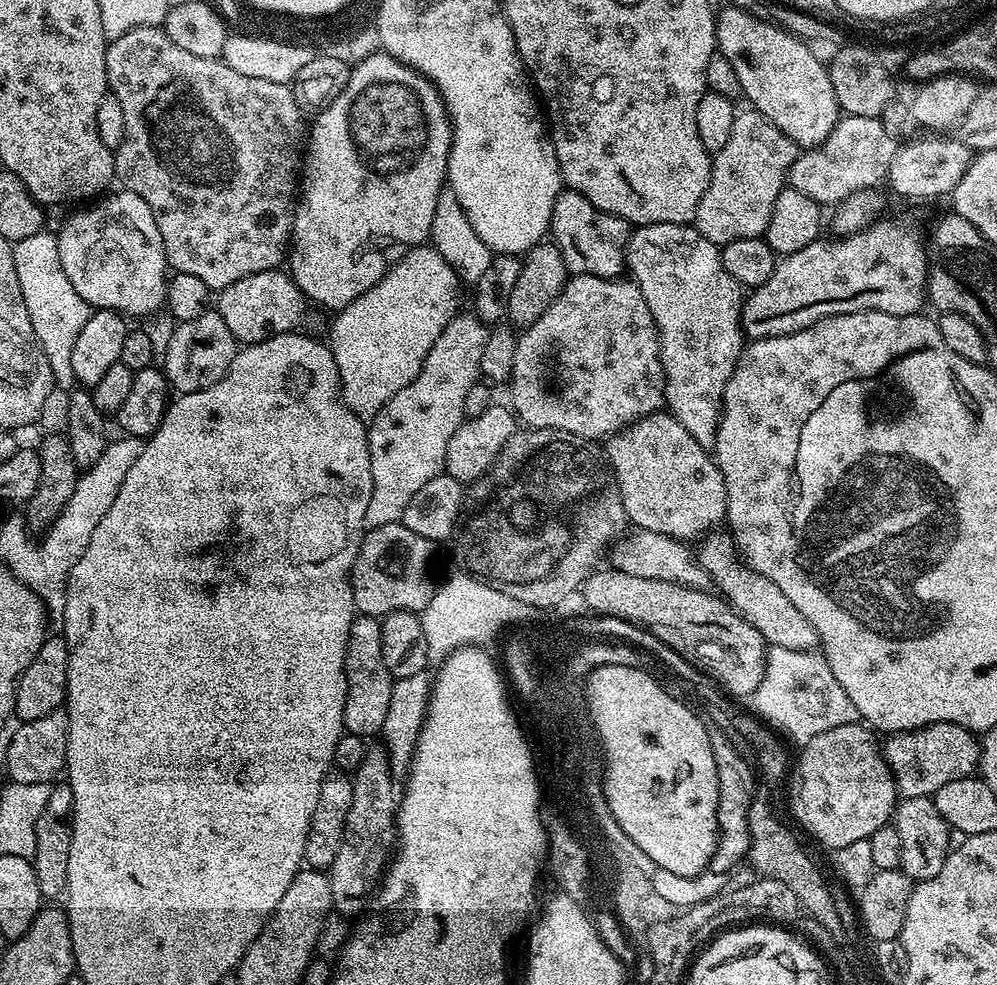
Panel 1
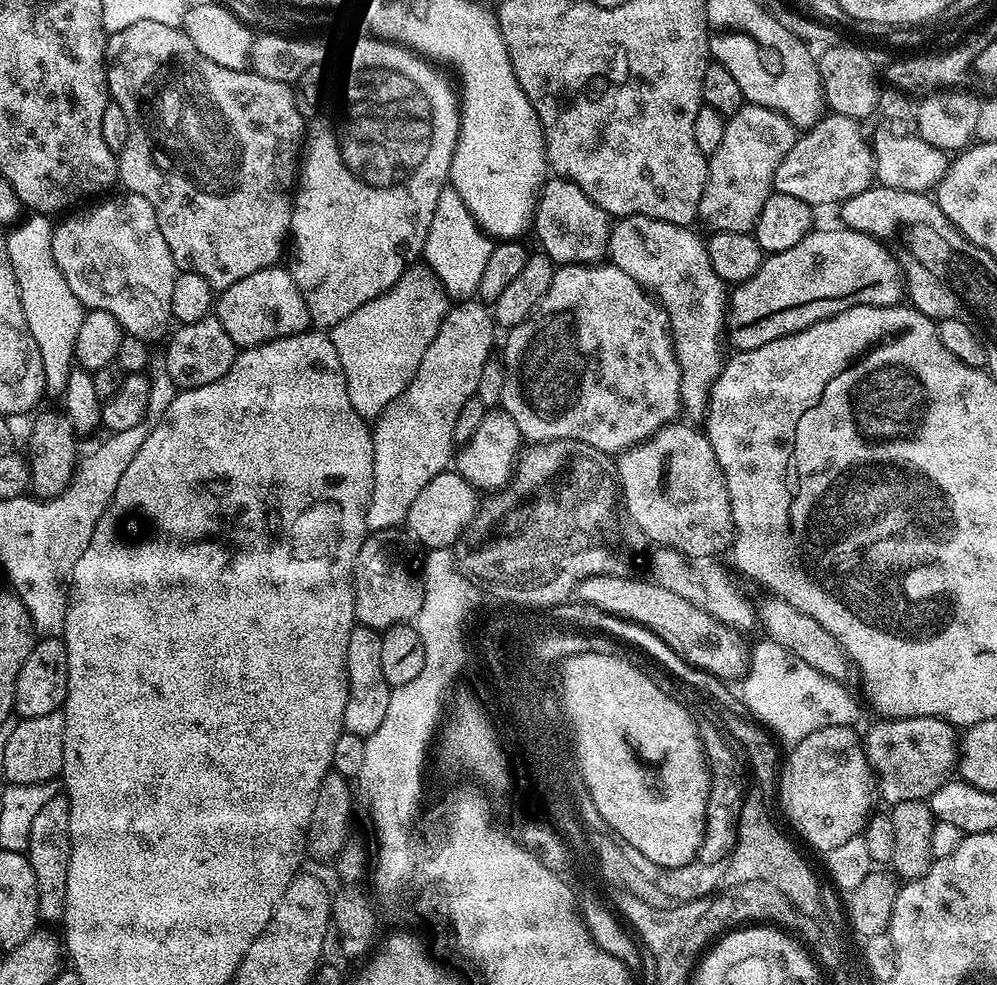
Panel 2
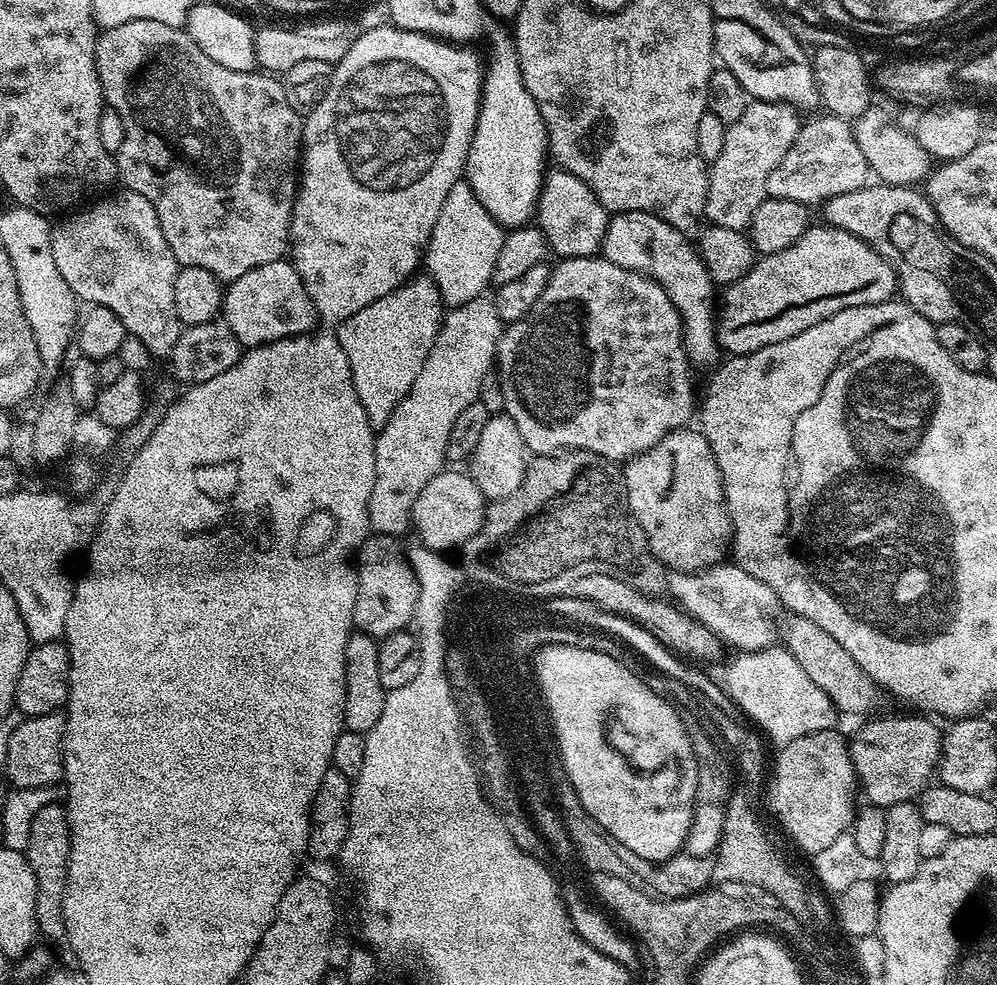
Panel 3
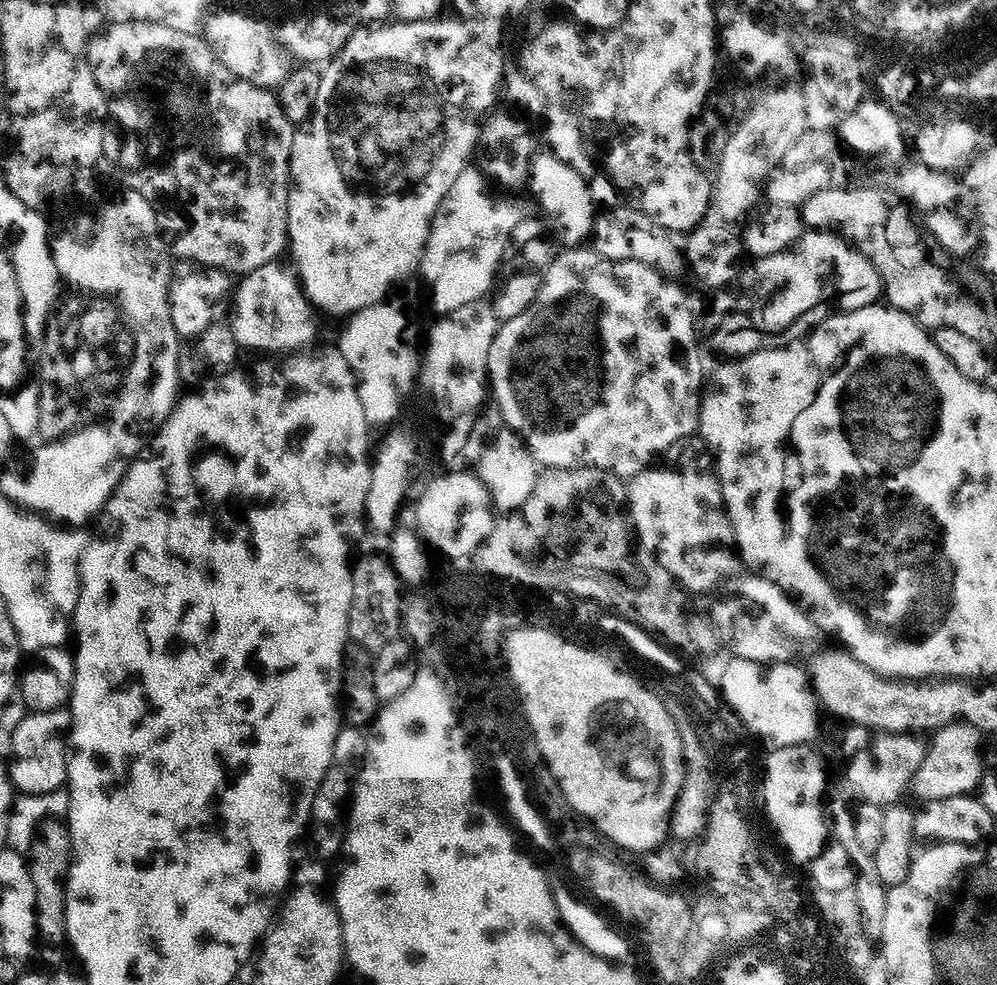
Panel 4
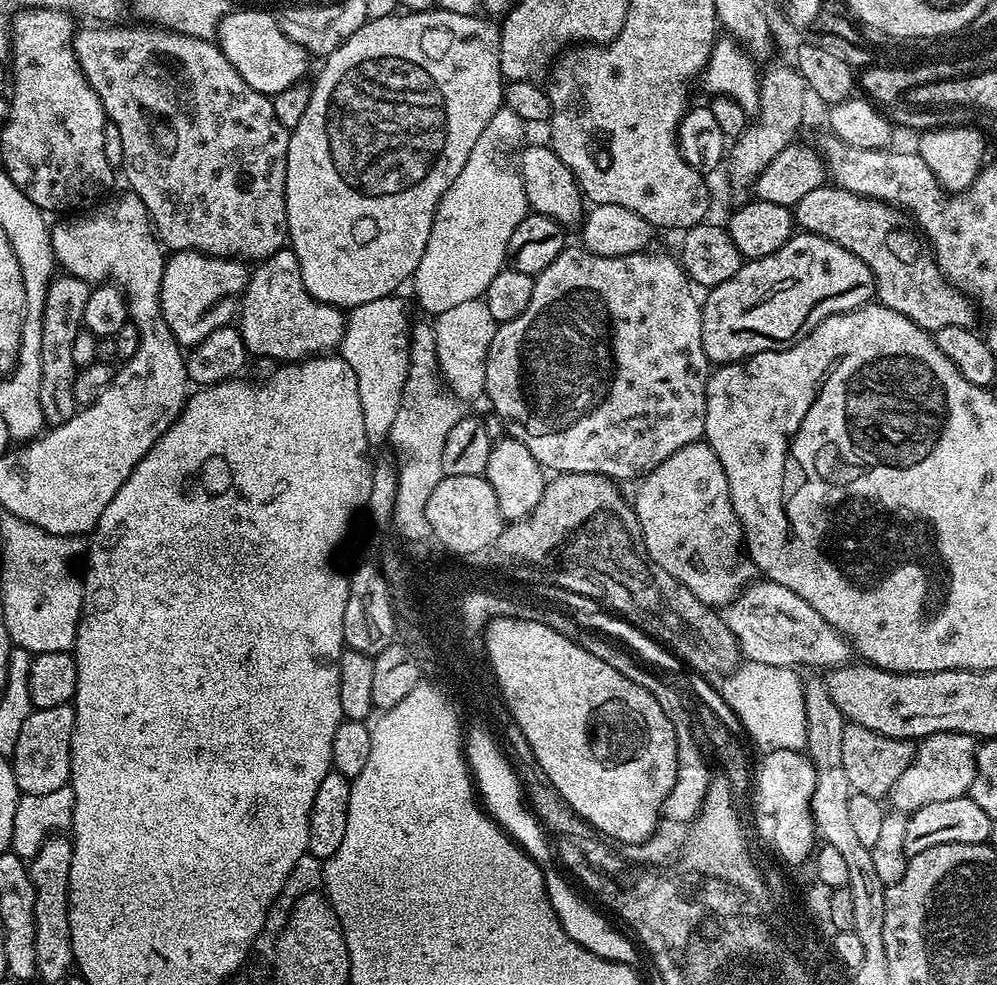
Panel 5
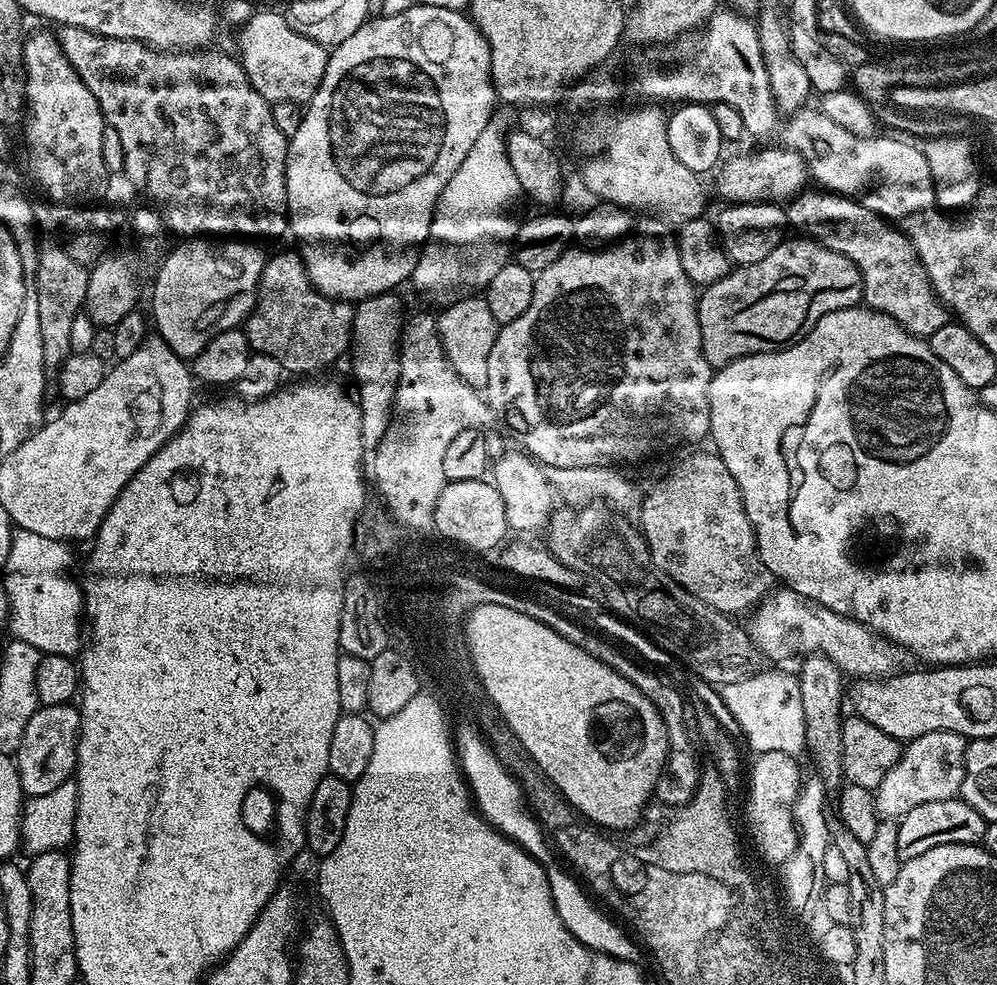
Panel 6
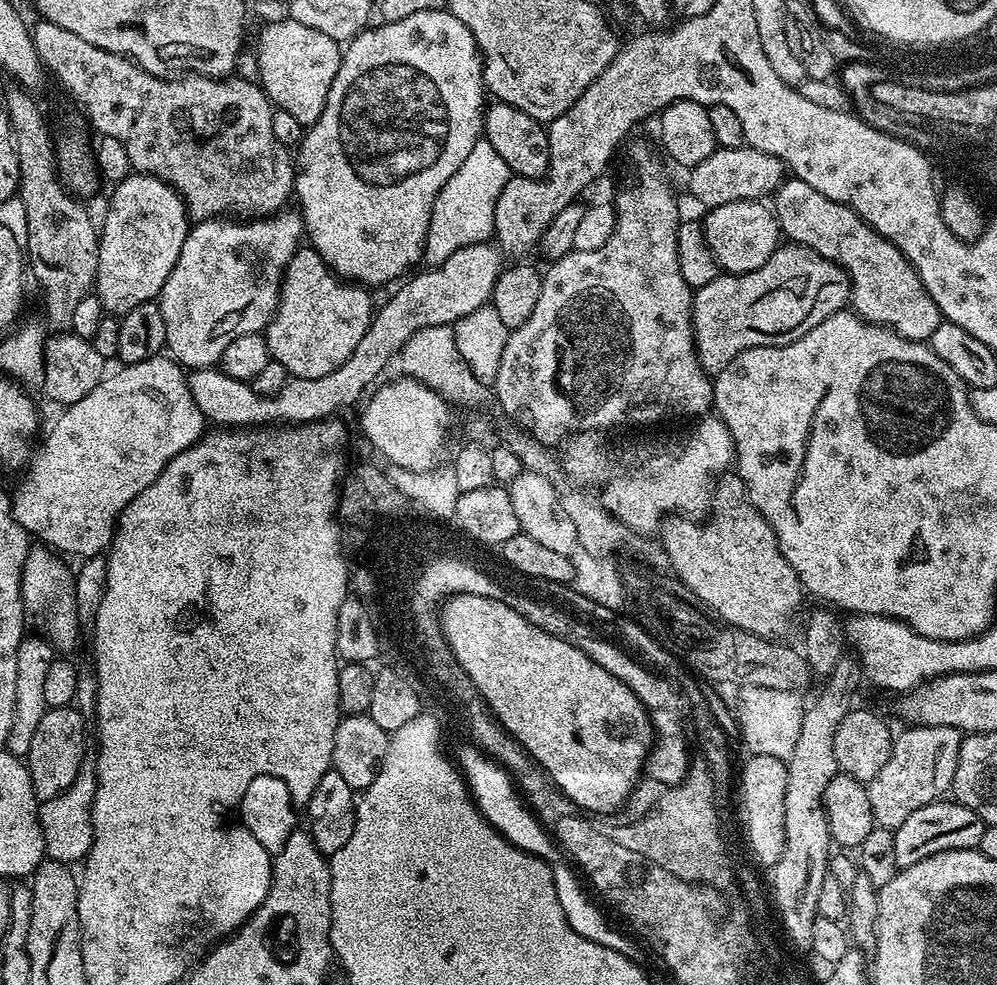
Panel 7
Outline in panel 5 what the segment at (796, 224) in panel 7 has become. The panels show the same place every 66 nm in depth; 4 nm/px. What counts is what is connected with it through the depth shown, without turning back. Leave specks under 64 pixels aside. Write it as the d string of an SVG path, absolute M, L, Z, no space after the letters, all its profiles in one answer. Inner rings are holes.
M821 186L810 190L810 194L806 194L794 205L795 223L803 231L826 238L850 250L858 258L862 258L876 284L874 296L879 303L884 304L890 310L898 310L898 314L910 318L910 322L914 322L929 334L942 330L942 326L971 328L976 324L977 309L973 301L945 280L940 267L935 262L933 253L926 247L921 233L913 227L909 217L899 207L886 204L882 200L874 200L869 196L859 196L839 186L828 187Z

